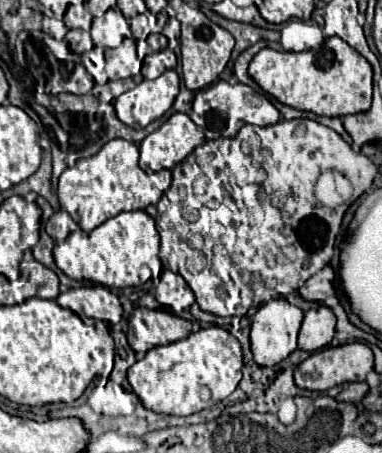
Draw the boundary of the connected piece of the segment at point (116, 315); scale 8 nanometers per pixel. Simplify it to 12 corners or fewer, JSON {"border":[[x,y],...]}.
{"border":[[102,285],[68,289],[56,301],[112,325],[120,299]]}

